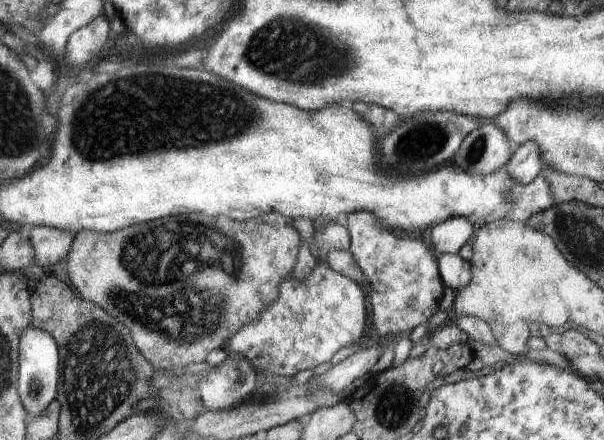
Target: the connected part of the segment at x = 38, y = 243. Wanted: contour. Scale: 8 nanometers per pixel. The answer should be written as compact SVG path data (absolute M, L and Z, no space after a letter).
M34 227L27 240L31 245L35 264L44 266L66 259L71 253L73 238L71 233L54 228Z

